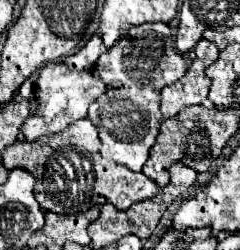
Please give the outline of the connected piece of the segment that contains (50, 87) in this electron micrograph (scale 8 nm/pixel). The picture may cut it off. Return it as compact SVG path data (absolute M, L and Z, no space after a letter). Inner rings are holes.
M63 62L57 64L47 64L41 72L39 72L39 80L37 80L37 108L35 112L25 120L21 134L25 136L27 142L35 142L41 136L47 134L55 134L55 132L63 132L67 130L69 124L81 120L87 116L87 108L105 92L109 90L109 86L105 86L101 82L101 78L97 70L81 70L81 72L71 72Z

